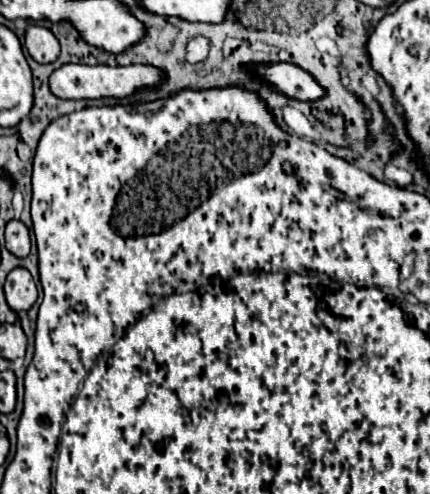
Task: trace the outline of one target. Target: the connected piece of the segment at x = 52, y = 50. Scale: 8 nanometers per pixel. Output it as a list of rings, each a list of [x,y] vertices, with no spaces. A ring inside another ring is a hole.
[[[30,25],[26,31],[26,49],[38,63],[52,63],[60,55],[60,43],[54,33],[40,25]]]

